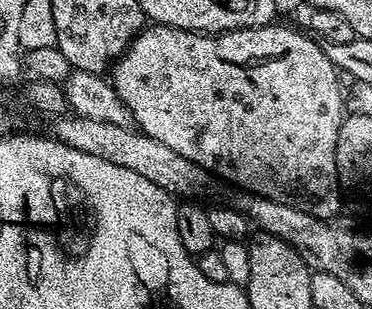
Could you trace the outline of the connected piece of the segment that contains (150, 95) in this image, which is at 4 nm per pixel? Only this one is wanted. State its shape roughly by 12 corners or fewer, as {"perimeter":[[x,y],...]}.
{"perimeter":[[151,24],[109,81],[216,179],[334,218],[322,45]]}

